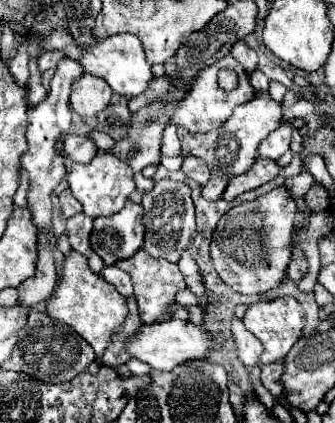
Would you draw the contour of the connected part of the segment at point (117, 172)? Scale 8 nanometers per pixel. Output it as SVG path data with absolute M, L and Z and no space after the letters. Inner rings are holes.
M99 152L89 164L71 164L67 180L73 196L83 206L83 214L87 214L89 218L111 216L119 212L123 204L127 202L129 194L135 190L133 170L125 162L121 162L117 156L105 154L105 152Z

